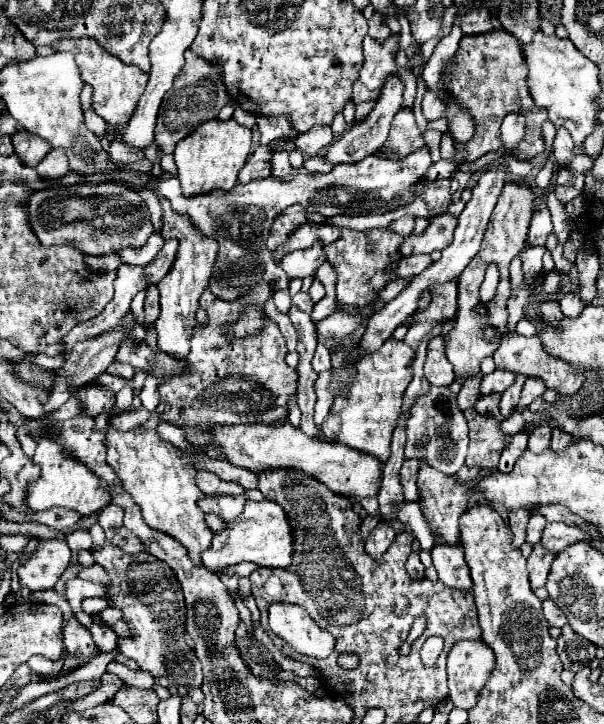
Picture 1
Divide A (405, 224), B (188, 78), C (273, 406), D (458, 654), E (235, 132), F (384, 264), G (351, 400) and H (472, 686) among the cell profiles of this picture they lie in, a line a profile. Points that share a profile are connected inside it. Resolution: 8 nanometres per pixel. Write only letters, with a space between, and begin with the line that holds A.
A
B
C
D H
E
F
G

